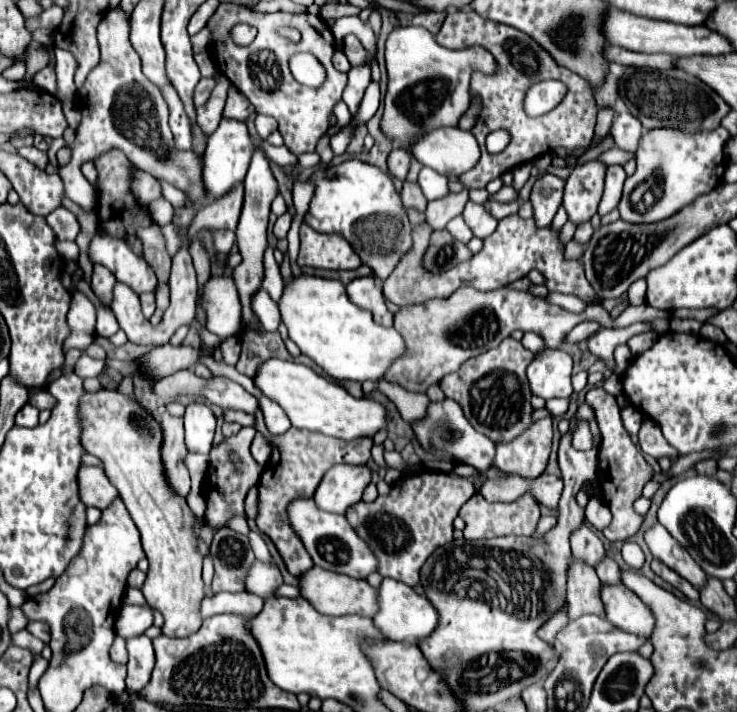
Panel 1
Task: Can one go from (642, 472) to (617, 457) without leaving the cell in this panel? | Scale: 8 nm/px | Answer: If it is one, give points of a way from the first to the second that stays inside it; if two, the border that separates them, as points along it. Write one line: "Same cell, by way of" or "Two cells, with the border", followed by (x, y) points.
Same cell, by way of (630, 461)

